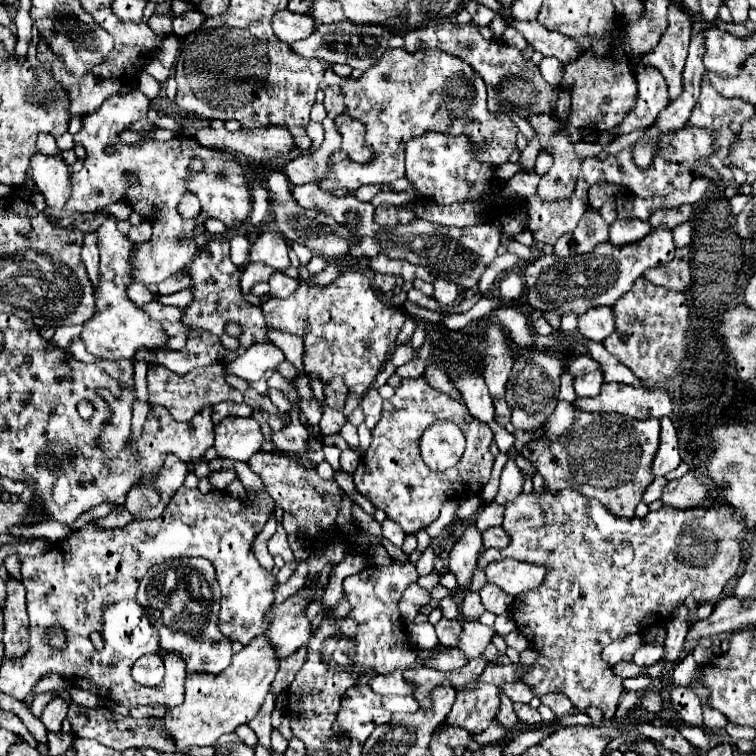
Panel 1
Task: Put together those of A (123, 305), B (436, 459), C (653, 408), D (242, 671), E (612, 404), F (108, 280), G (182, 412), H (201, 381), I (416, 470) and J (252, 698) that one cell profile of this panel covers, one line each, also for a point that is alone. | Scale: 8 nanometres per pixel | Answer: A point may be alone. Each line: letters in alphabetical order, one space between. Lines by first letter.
A F
B
C E
D J
G H
I

